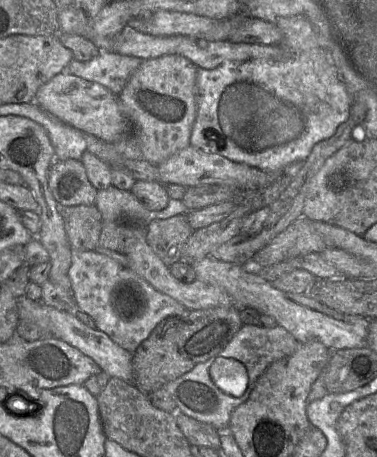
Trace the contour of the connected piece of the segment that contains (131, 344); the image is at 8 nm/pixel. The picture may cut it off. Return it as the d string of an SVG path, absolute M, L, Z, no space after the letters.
M72 249L69 279L77 309L87 313L94 320L98 330L106 333L117 345L132 354L163 319L189 311L175 299L157 291L130 268L95 250Z

